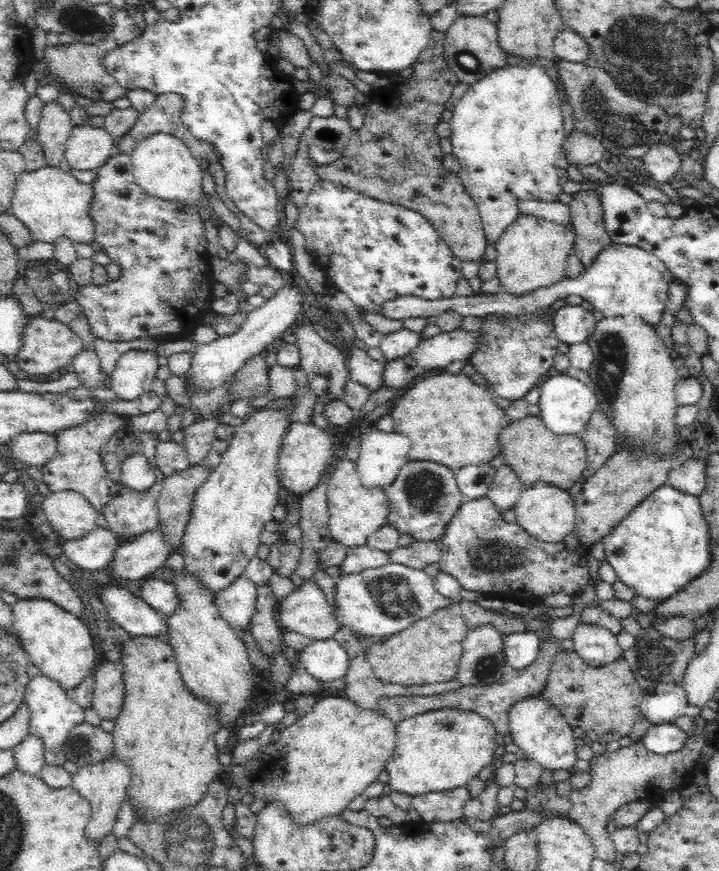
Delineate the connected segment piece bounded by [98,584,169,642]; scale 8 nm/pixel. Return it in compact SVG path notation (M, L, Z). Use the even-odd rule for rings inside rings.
M108 584L98 592L108 616L132 637L138 635L162 637L169 642L164 617L152 609L140 596L130 590Z

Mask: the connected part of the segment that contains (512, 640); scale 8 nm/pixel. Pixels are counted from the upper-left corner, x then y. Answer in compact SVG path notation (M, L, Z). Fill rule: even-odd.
M538 631L508 634L504 640L508 667L522 670L530 666L538 658L540 646L542 646L542 640L540 640L540 632Z

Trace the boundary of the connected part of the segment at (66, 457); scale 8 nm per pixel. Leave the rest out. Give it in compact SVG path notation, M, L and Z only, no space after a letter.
M102 412L96 418L80 424L74 428L66 428L62 432L56 432L54 436L58 439L58 452L54 459L42 469L44 483L51 492L64 492L76 490L80 492L91 504L98 514L104 510L114 496L120 491L121 485L113 483L107 478L106 470L102 465L100 449L106 444L112 435L119 431L125 424L129 424L128 415L117 415L116 413Z

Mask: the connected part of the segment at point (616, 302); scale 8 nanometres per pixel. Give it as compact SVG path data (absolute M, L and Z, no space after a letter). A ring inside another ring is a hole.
M613 242L608 245L608 248L601 250L596 256L596 260L577 277L566 277L552 286L542 287L523 295L513 295L503 290L495 294L483 293L470 296L470 298L454 294L450 298L434 301L422 300L415 296L400 296L394 300L383 302L375 310L375 313L382 318L388 318L388 320L437 317L448 311L456 311L463 317L470 315L483 317L491 312L504 314L534 312L537 308L550 306L552 302L562 300L566 296L581 296L586 302L593 304L595 310L601 312L604 318L638 316L655 327L666 310L667 292L672 278L672 273L652 253L646 252L643 248Z

